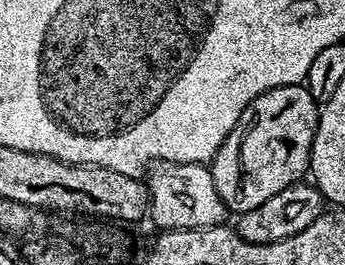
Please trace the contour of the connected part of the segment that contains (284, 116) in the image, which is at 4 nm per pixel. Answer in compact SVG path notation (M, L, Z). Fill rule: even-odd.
M305 85L281 86L261 94L254 101L254 123L242 138L238 162L242 165L242 198L247 207L272 200L276 192L293 186L307 177L314 137L318 135L320 102Z

